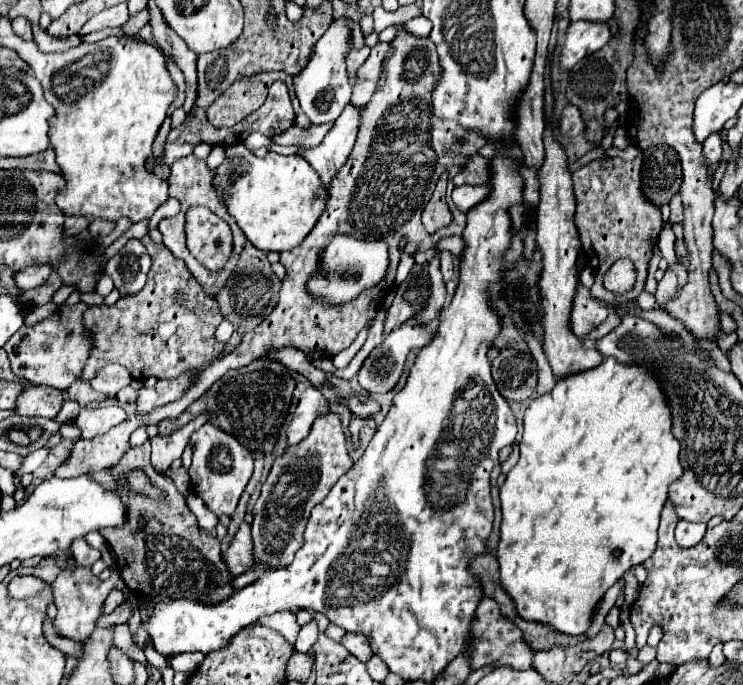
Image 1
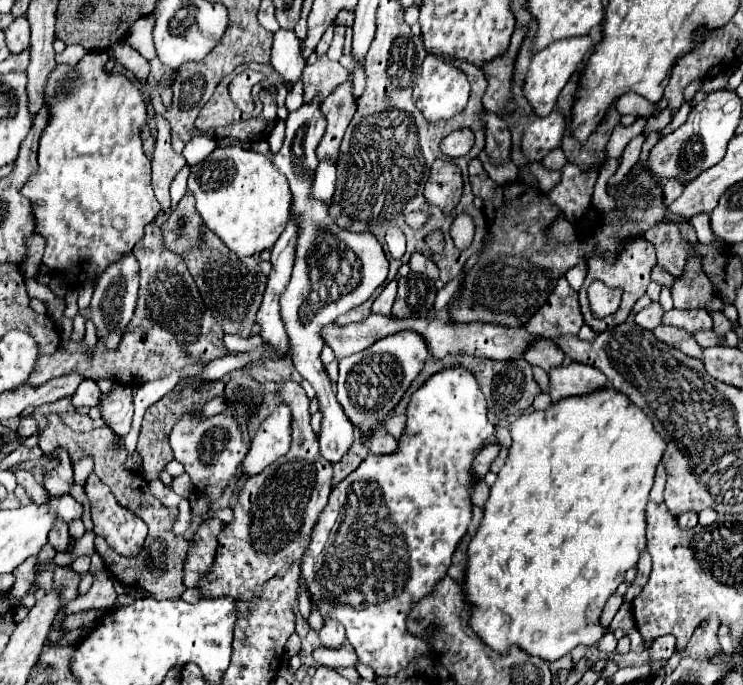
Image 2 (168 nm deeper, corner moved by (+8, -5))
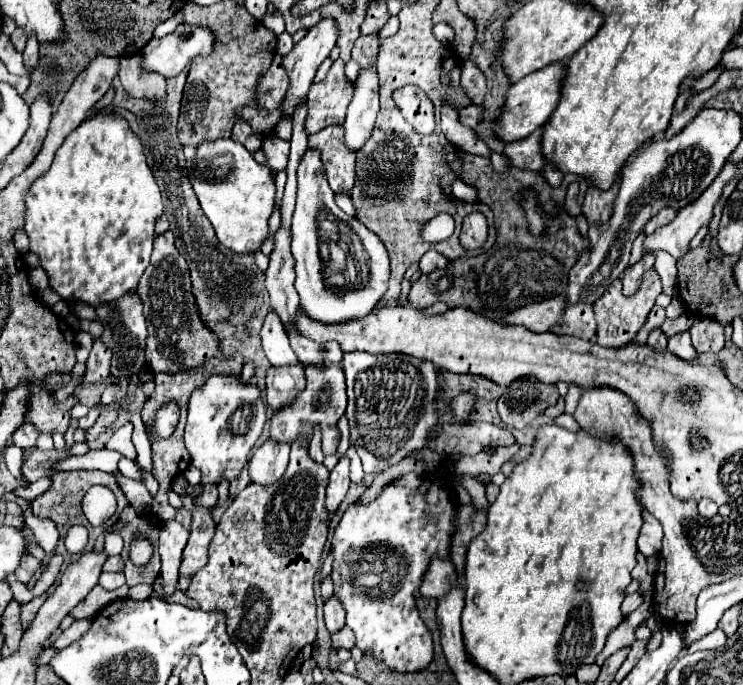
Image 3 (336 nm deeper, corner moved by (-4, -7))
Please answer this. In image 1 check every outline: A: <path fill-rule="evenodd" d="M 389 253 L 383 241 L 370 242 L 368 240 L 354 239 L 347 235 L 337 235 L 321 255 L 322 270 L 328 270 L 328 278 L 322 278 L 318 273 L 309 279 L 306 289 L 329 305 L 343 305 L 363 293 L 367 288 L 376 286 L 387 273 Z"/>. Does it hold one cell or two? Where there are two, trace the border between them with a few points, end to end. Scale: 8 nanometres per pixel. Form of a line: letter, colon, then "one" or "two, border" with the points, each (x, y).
A: one

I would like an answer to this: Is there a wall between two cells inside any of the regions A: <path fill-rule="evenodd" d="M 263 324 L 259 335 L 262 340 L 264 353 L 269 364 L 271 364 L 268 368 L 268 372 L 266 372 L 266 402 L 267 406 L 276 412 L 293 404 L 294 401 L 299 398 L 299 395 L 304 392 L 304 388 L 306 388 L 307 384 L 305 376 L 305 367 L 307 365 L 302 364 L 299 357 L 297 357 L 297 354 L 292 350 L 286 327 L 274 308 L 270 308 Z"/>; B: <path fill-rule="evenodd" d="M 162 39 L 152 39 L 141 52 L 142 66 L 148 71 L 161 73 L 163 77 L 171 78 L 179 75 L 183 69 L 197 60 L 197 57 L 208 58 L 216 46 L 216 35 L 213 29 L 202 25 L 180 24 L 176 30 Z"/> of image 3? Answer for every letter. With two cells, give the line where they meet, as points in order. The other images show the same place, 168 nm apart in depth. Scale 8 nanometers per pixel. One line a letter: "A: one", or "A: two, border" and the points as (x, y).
A: two, border (271, 366), (284, 367), (287, 364), (295, 364), (301, 365), (304, 368)
B: one

